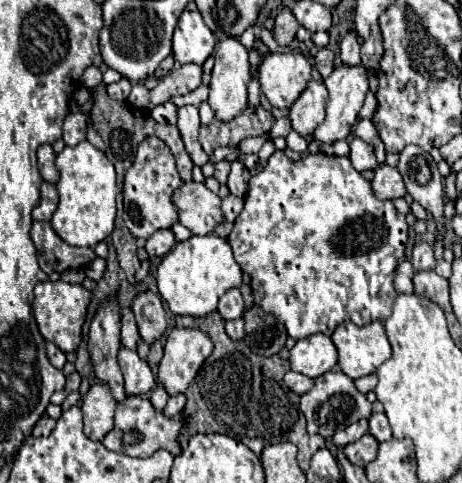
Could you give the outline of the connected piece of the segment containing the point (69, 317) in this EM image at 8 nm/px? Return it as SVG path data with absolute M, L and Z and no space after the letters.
M63 280L39 282L35 286L33 314L35 314L41 336L47 342L57 344L63 352L75 352L81 344L81 328L85 322L89 300L91 300L91 292L85 290L81 284L69 284Z

